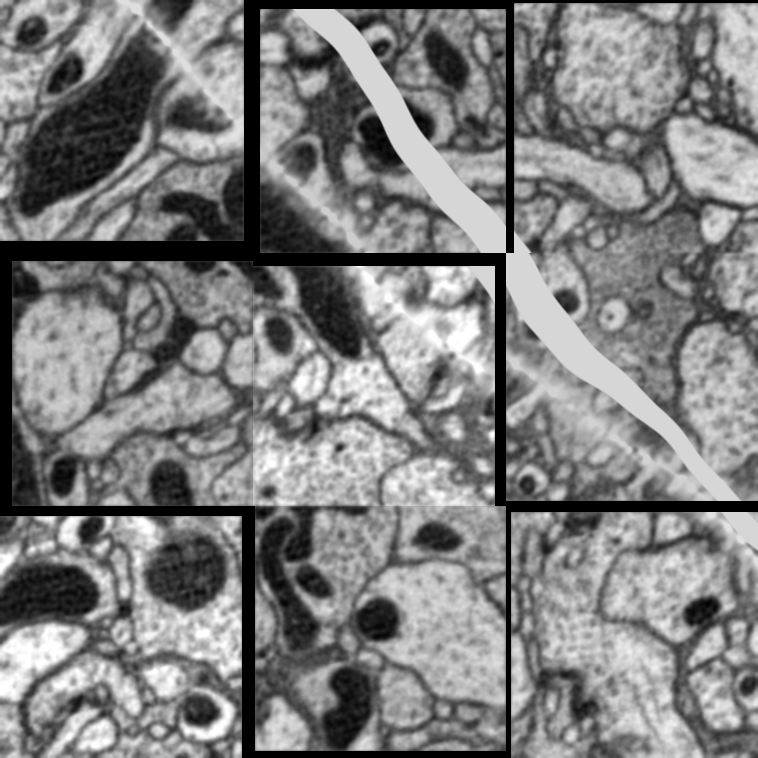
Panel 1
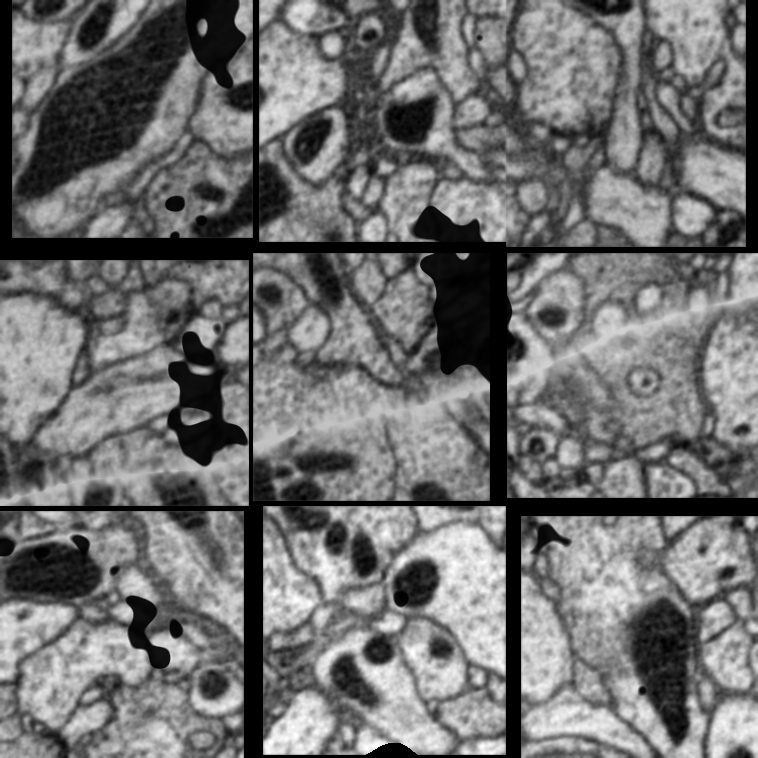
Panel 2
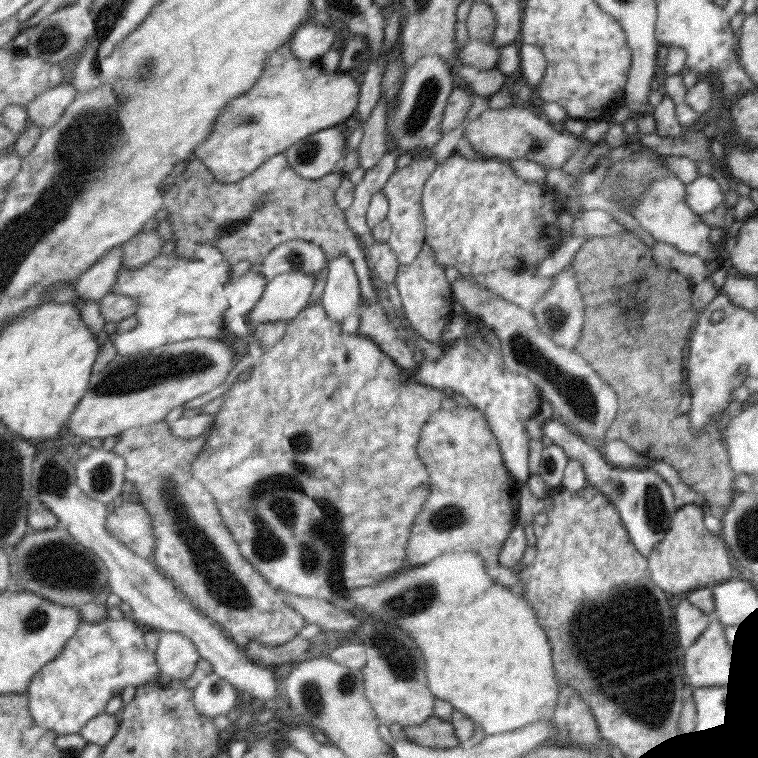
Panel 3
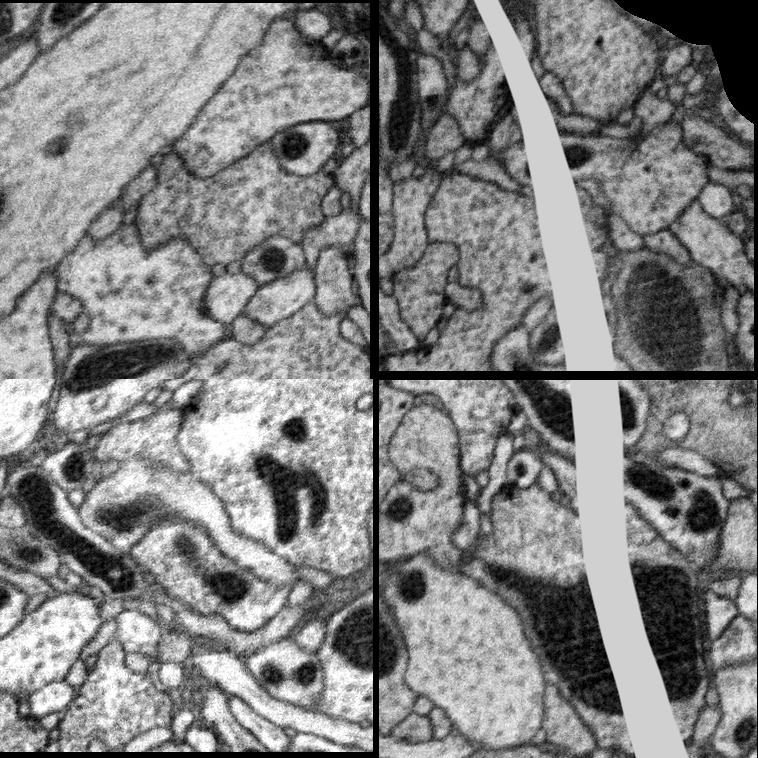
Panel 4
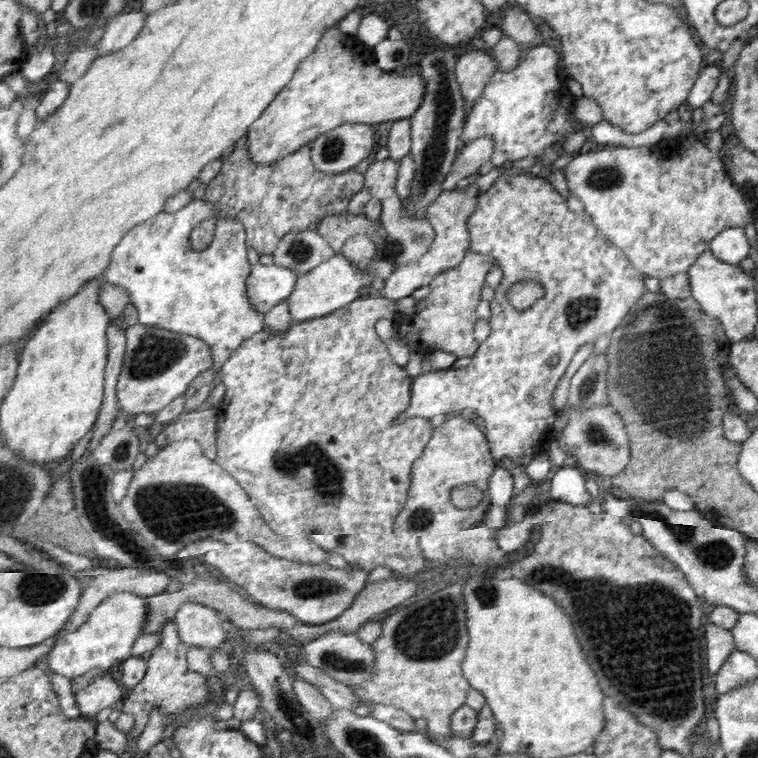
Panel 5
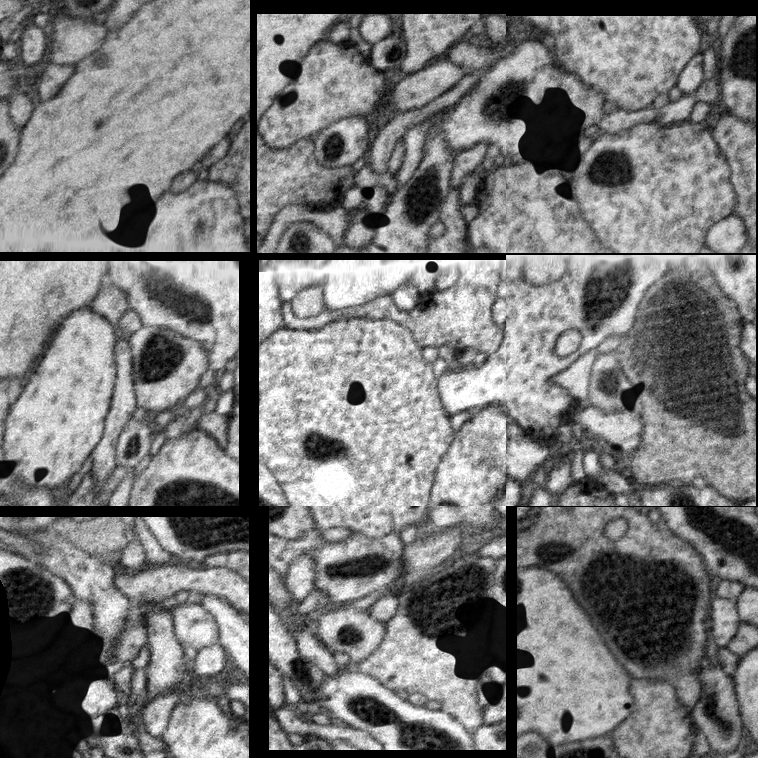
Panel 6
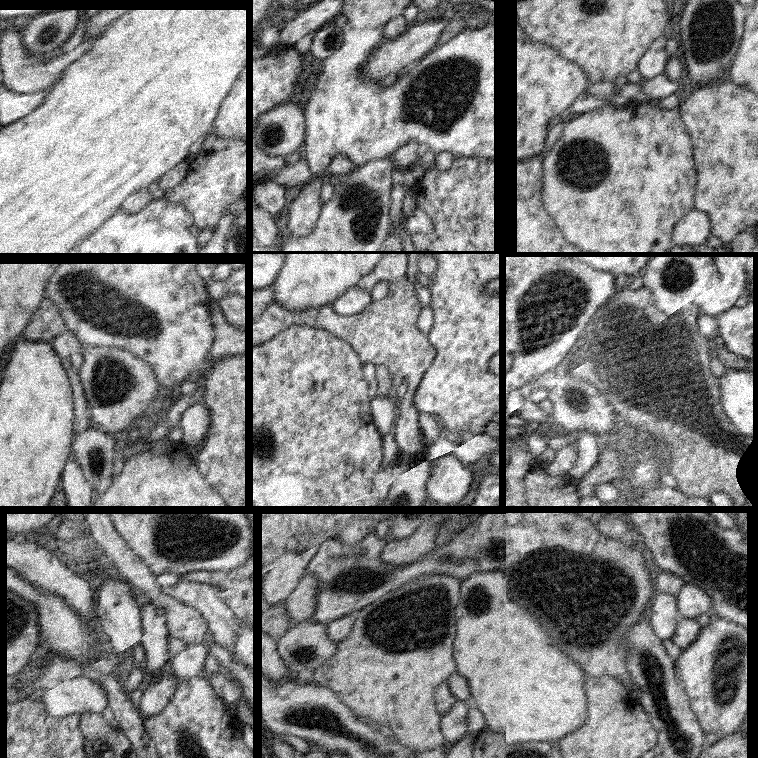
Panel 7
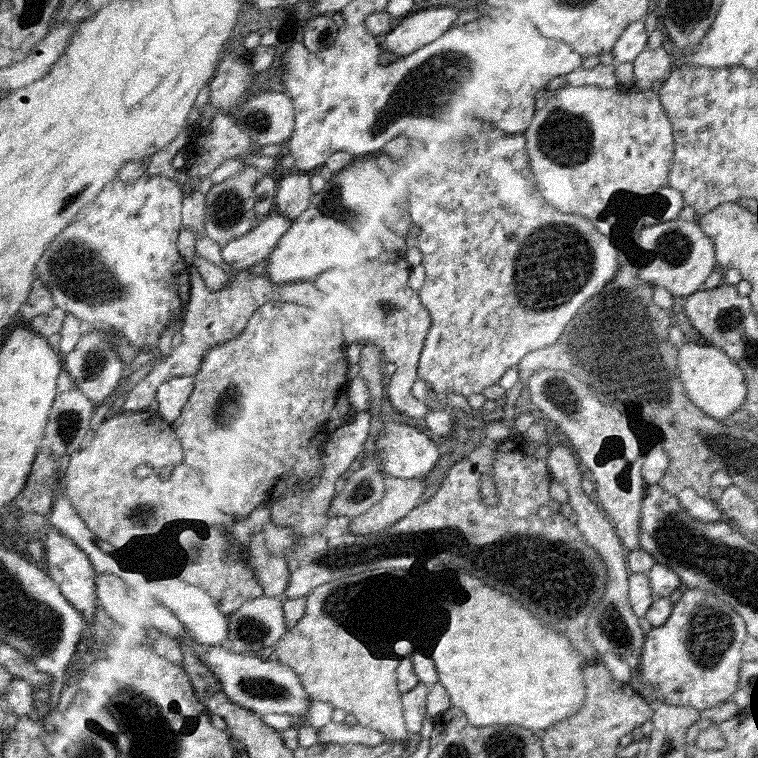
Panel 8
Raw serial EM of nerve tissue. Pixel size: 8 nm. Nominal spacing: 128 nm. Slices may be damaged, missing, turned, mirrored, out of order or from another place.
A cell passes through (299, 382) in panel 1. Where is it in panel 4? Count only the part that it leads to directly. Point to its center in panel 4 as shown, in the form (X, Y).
(336, 289)

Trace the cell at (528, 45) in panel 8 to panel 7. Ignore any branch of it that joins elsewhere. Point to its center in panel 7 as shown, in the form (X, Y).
(475, 94)

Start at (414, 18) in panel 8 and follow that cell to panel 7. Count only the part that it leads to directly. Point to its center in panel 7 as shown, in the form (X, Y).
(394, 57)

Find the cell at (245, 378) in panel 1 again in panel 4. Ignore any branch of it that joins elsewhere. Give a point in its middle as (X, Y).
(285, 298)

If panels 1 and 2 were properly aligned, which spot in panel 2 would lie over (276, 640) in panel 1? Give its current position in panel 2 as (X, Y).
(309, 620)

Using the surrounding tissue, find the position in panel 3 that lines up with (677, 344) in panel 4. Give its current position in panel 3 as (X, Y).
(646, 345)

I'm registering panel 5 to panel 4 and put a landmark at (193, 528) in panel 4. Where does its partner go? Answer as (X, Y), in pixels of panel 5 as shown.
(227, 533)

